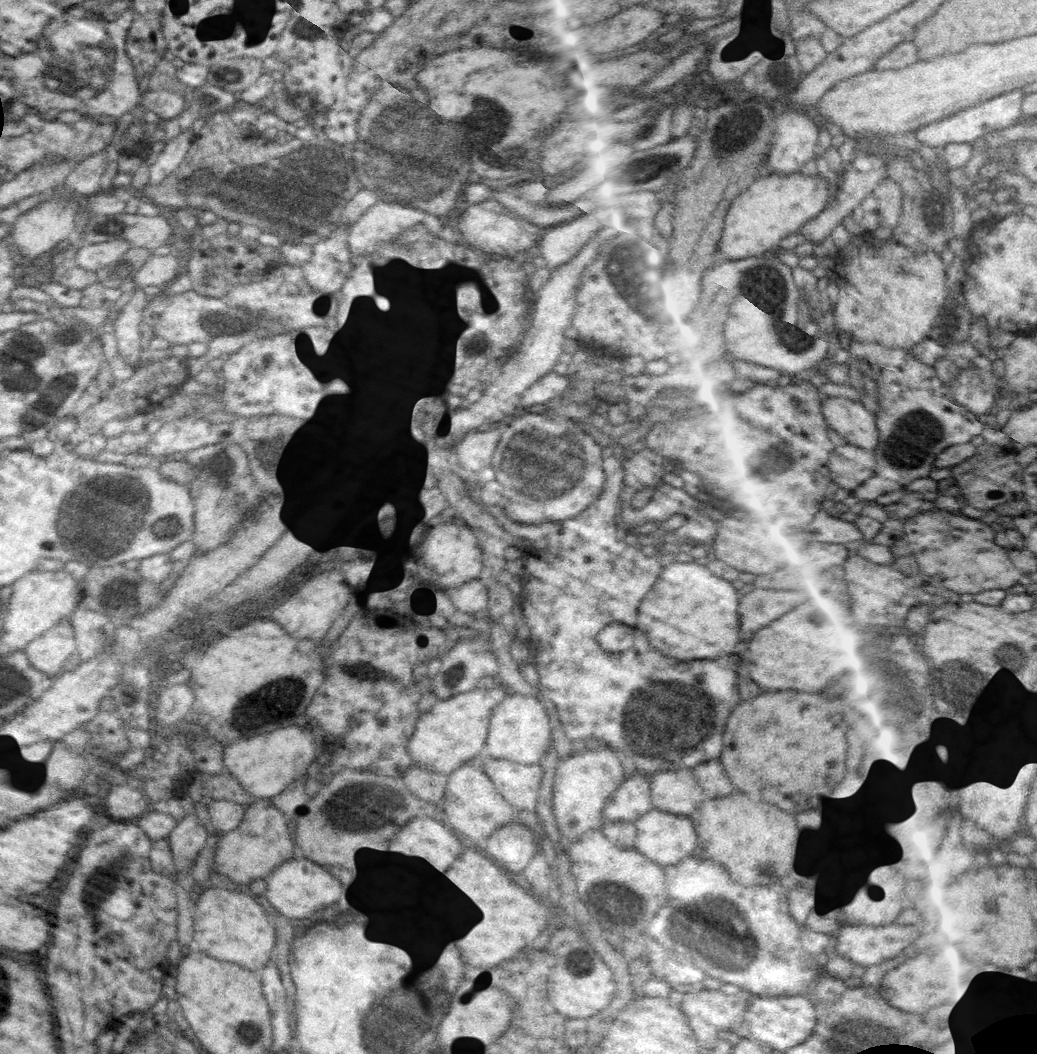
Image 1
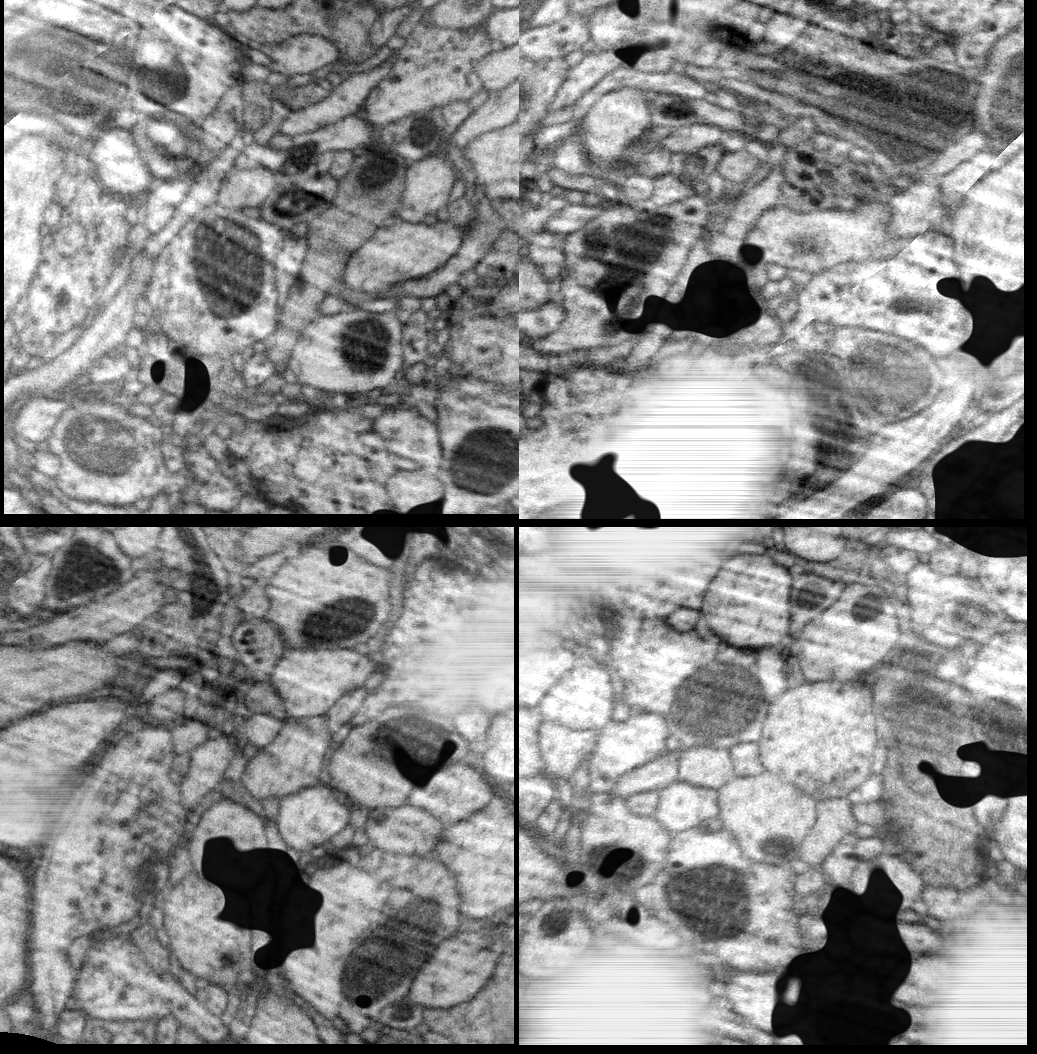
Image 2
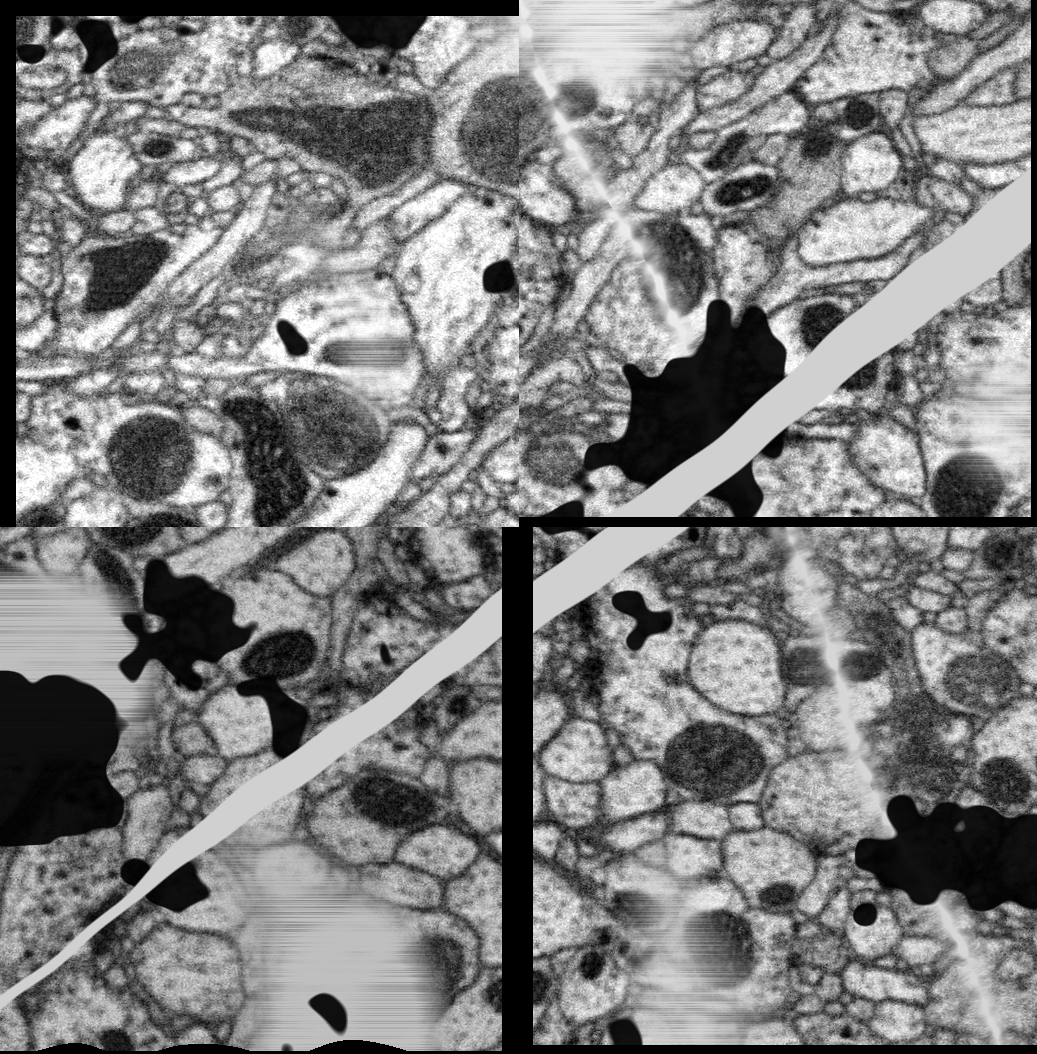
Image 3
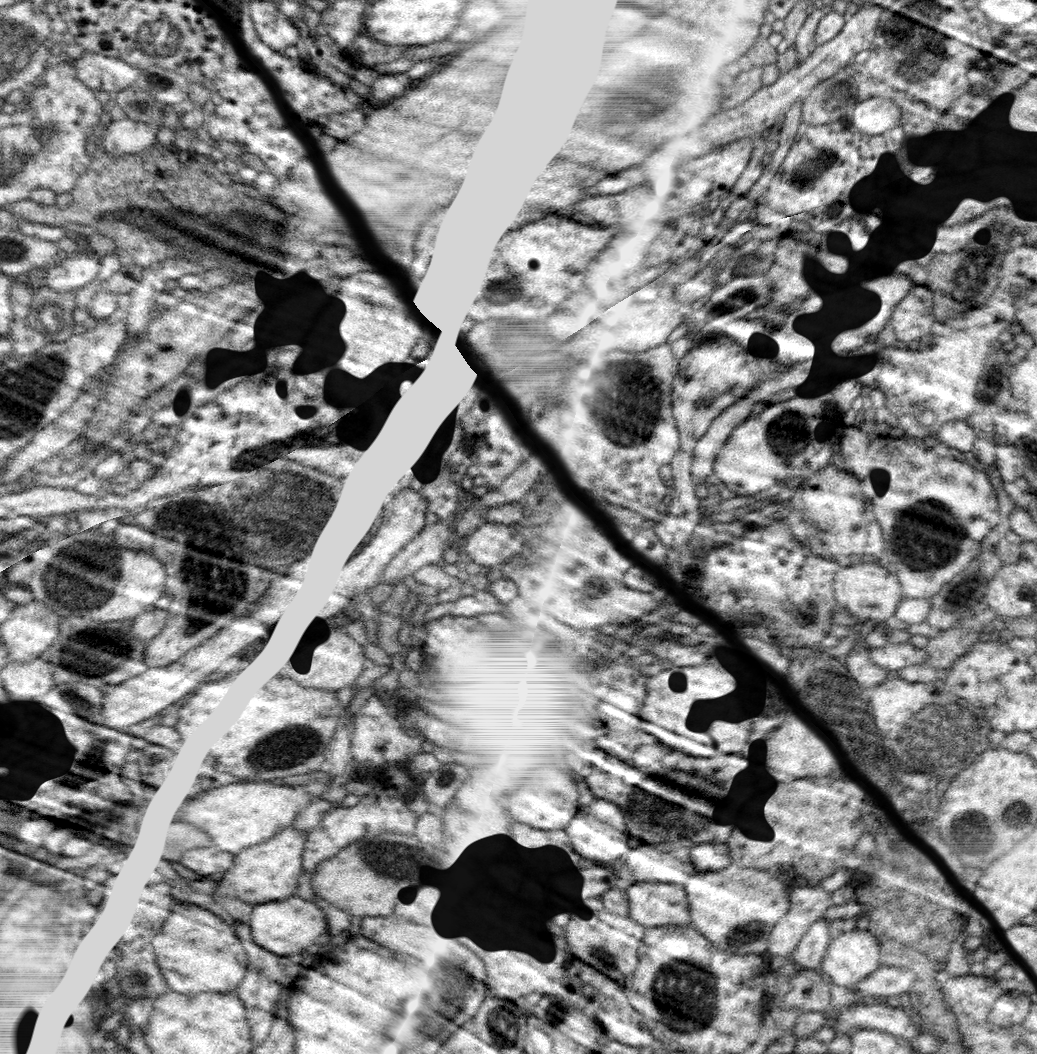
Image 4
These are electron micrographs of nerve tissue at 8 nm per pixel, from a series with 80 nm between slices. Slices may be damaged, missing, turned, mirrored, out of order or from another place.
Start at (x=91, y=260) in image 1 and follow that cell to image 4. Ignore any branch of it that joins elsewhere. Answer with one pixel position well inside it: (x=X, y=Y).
(x=70, y=273)

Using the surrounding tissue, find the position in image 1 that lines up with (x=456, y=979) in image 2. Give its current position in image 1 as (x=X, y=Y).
(x=487, y=1024)

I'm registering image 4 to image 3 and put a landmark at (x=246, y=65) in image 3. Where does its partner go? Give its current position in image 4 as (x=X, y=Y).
(x=94, y=153)

